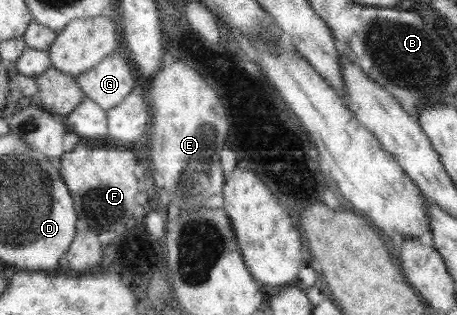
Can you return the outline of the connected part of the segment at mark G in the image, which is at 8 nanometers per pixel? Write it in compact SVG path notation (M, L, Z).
M117 50L106 56L95 69L81 74L78 82L87 98L108 112L134 93L137 84L134 69L134 64Z

